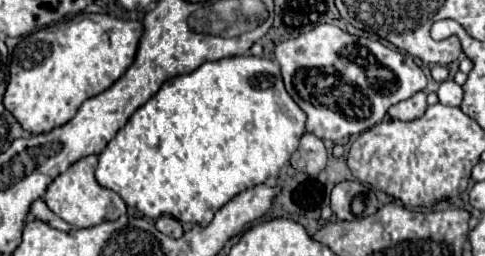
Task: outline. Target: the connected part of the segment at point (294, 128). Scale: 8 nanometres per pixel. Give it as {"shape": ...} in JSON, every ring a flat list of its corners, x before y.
{"shape":[[253,54,205,62,191,74,167,80,161,90,141,106,117,136,99,154,97,182,117,192,127,206,135,206,149,218,171,214,179,222,207,226,215,212,235,194,267,182,283,168,305,132,305,114,283,86,279,64]]}

